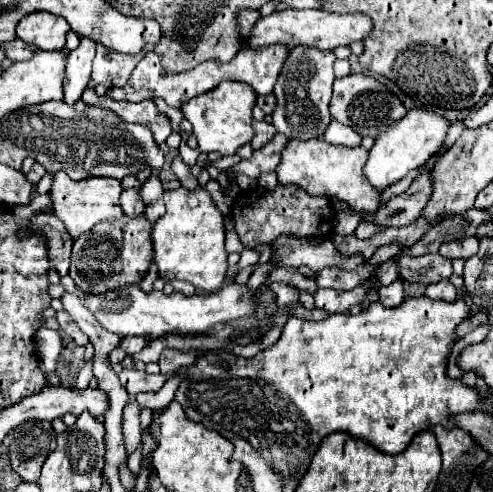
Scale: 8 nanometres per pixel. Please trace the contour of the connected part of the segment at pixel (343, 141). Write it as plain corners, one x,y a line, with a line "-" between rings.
335,119
329,123
323,139
331,145
343,145
343,147
357,147
361,143
361,135
357,135
351,127
345,127

